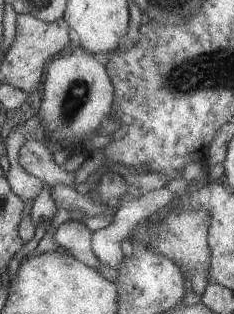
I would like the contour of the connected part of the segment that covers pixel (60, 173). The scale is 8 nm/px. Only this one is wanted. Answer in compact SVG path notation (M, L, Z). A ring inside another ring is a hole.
M30 137L19 150L19 165L27 173L34 175L44 184L54 186L71 182L71 174L53 160L47 143L39 138Z

